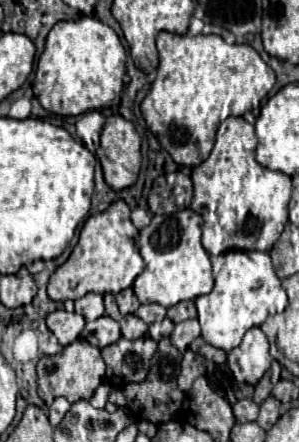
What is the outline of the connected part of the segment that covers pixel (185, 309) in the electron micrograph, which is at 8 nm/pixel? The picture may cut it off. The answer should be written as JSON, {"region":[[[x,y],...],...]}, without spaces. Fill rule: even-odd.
{"region":[[[183,301],[183,303],[177,303],[173,307],[167,309],[167,317],[173,321],[173,323],[181,323],[185,319],[193,319],[197,317],[197,309],[195,309],[195,303],[193,301]]]}

